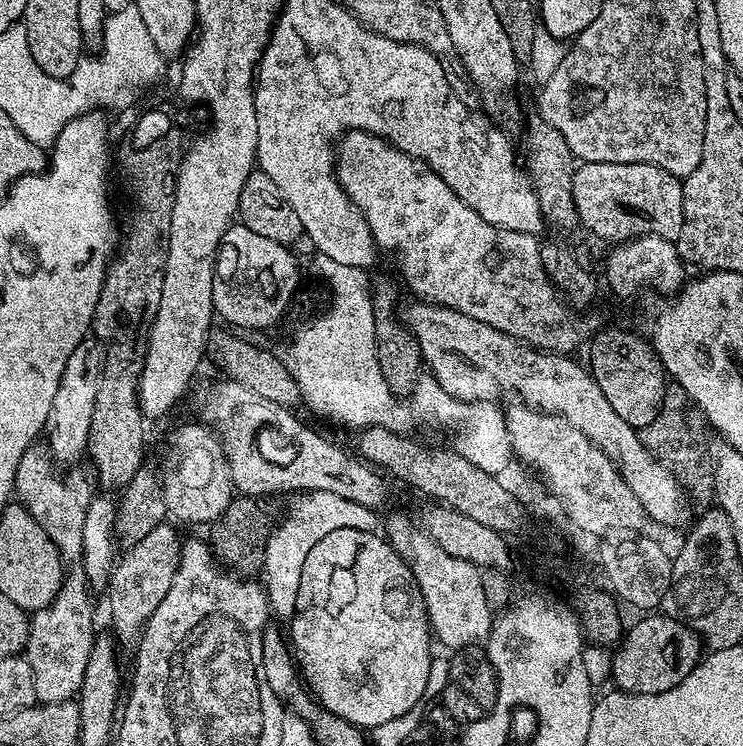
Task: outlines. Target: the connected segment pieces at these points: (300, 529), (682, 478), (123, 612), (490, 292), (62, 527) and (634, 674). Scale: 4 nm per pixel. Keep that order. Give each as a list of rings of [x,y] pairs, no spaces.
[[[306,492],[299,497],[300,500],[296,504],[296,508],[292,508],[288,512],[288,517],[284,521],[277,523],[272,529],[272,535],[268,538],[266,546],[266,558],[262,569],[262,587],[268,596],[268,606],[273,617],[276,616],[284,622],[291,621],[292,616],[296,612],[296,603],[298,602],[298,582],[302,578],[302,562],[306,562],[306,554],[310,554],[310,550],[314,550],[317,542],[322,542],[322,538],[326,538],[326,534],[331,534],[333,530],[366,530],[367,532],[376,532],[378,528],[378,520],[376,524],[377,513],[366,506],[358,506],[358,502],[350,502],[346,498],[338,498],[338,494],[326,494],[325,492]]]
[[[669,383],[664,390],[662,406],[657,418],[650,426],[639,429],[640,441],[657,460],[668,462],[675,471],[681,487],[695,502],[707,507],[715,495],[713,470],[715,468],[712,450],[708,448],[708,431],[703,413],[693,403],[679,384]]]
[[[165,522],[154,526],[142,542],[131,545],[128,552],[117,559],[111,576],[108,577],[108,616],[112,619],[111,635],[121,649],[135,649],[140,642],[140,634],[148,625],[149,618],[158,610],[158,602],[166,598],[166,593],[174,582],[174,574],[180,565],[180,545],[182,536],[179,536],[171,523]]]
[[[348,130],[340,137],[334,151],[336,181],[348,196],[348,201],[366,218],[366,226],[370,226],[377,249],[397,252],[399,279],[408,283],[417,301],[458,310],[542,352],[572,354],[580,343],[583,345],[593,335],[594,328],[586,321],[572,317],[573,309],[550,282],[542,266],[541,241],[537,237],[502,230],[486,222],[486,218],[470,210],[470,206],[466,206],[466,202],[462,202],[424,161],[415,160],[381,136]]]
[[[37,442],[27,448],[18,462],[14,478],[14,496],[24,509],[32,515],[34,522],[56,544],[65,561],[79,561],[82,554],[82,526],[86,522],[86,510],[94,495],[94,476],[87,467],[72,466],[65,476],[56,473],[54,457],[43,443]]]
[[[644,614],[632,629],[621,635],[612,652],[611,683],[619,691],[662,694],[682,682],[702,659],[702,640],[696,631],[663,614]]]

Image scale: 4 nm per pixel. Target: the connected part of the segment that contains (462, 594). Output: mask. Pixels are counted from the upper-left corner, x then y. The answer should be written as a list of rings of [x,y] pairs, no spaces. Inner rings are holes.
[[[400,512],[394,513],[385,524],[383,521],[382,532],[388,543],[391,544],[392,549],[406,561],[409,570],[414,574],[416,585],[420,587],[420,593],[426,606],[431,635],[437,641],[440,639],[448,647],[448,650],[459,650],[479,645],[487,637],[494,619],[492,607],[488,605],[482,594],[481,569],[462,558],[454,558],[450,554],[446,554],[446,550],[442,550],[442,546],[438,546],[424,535],[413,517],[411,520],[410,517],[403,516]]]

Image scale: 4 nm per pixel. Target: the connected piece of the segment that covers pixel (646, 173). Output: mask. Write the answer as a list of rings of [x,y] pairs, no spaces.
[[[618,162],[581,163],[572,176],[576,218],[600,240],[623,242],[639,236],[661,236],[675,242],[682,234],[684,217],[684,186],[681,177],[649,164],[619,164]]]

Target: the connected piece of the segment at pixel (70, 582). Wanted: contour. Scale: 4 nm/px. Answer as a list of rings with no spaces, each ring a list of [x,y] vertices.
[[[76,570],[61,579],[58,594],[50,606],[31,613],[26,659],[34,674],[34,694],[40,704],[66,702],[79,693],[86,662],[90,662],[90,650],[98,635],[98,629],[92,625],[92,604],[88,595],[90,589],[83,571]]]

